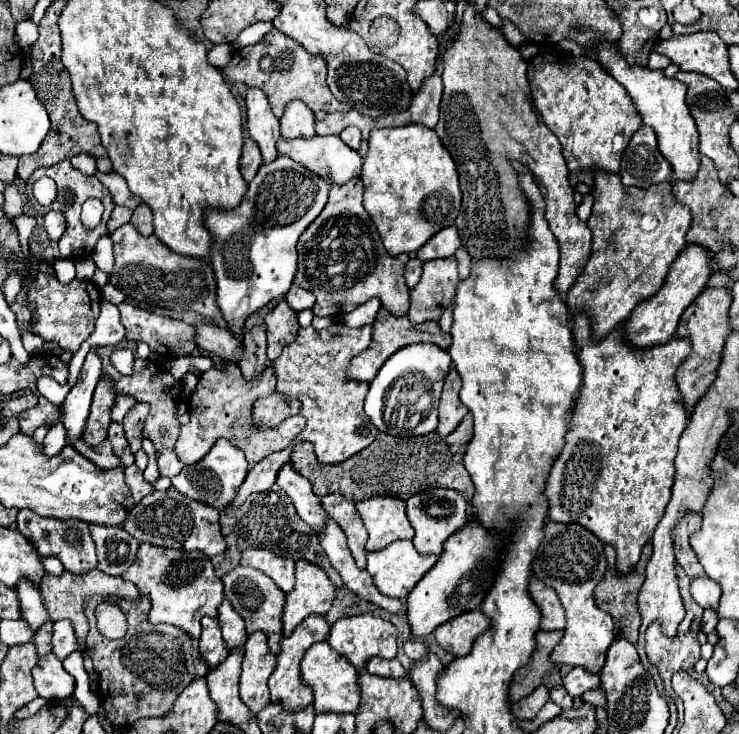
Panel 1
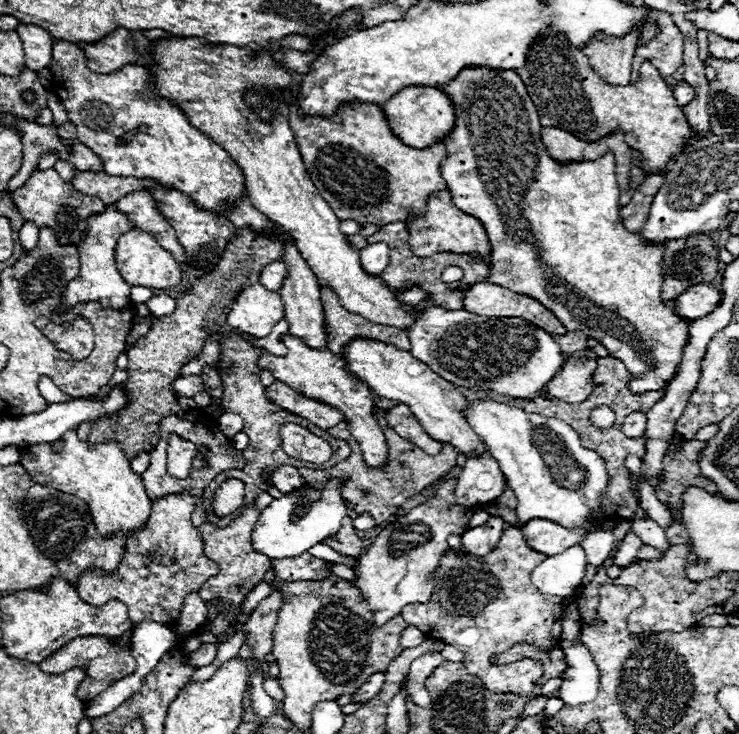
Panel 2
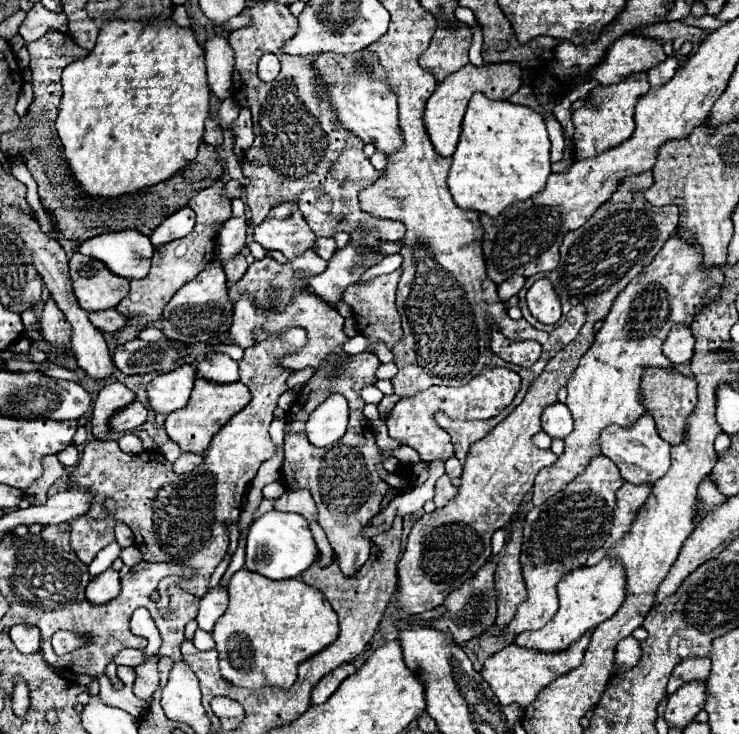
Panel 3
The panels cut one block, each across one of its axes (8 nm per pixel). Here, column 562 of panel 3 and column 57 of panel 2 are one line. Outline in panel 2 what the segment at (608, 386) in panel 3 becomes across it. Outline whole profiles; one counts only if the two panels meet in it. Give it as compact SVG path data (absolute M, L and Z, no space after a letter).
M76 428L64 432L64 438L60 440L64 440L62 452L54 452L52 444L32 444L32 448L20 450L20 464L28 470L32 480L36 484L52 486L60 492L74 494L86 500L92 510L94 524L102 536L108 536L118 528L122 528L126 534L134 528L142 528L148 520L152 500L146 494L142 476L130 468L130 460L126 458L118 442L110 440L90 446L86 440L78 438Z

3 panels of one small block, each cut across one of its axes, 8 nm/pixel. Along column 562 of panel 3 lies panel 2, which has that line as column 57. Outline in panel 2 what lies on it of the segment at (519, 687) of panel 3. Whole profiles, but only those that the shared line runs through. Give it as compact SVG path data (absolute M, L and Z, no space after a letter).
M80 636L76 640L70 640L68 644L64 644L64 648L58 648L58 652L48 656L48 660L42 660L40 668L48 674L62 674L74 666L84 666L84 664L88 664L88 672L76 692L76 696L82 702L90 702L94 696L104 692L116 680L136 670L136 660L132 658L130 648L118 648L110 636Z

